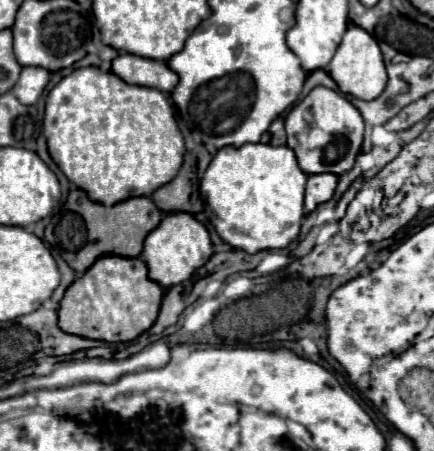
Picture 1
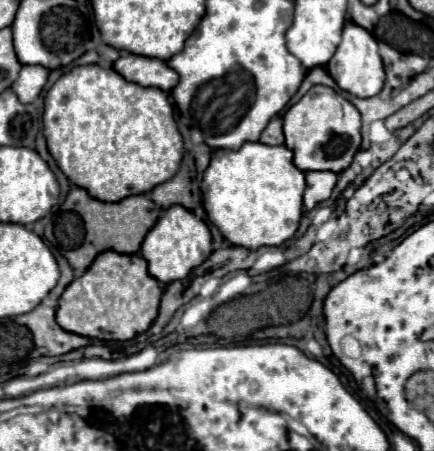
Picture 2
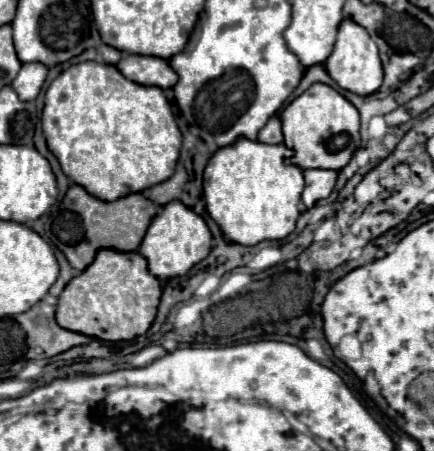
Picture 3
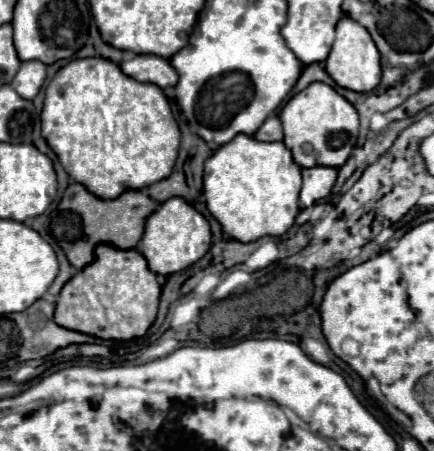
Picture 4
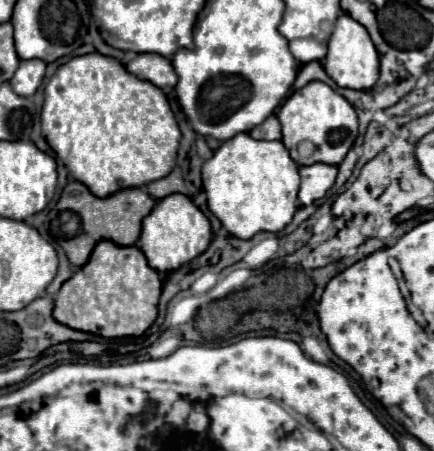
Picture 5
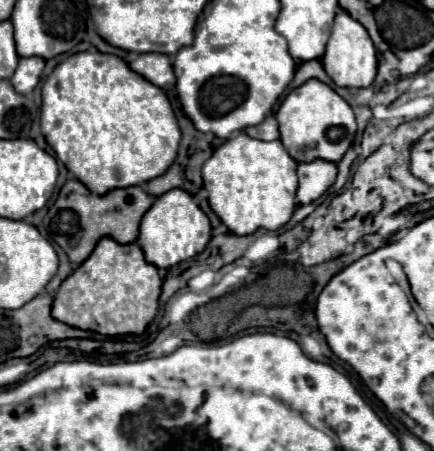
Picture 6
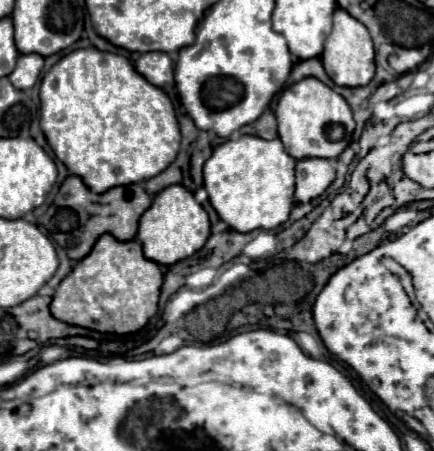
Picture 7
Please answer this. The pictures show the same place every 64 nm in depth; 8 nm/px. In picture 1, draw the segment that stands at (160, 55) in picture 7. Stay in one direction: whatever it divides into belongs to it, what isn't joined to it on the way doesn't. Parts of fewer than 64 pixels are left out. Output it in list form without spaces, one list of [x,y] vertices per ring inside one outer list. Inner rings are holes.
[[[120,54],[112,60],[112,72],[118,74],[128,84],[158,88],[170,92],[178,84],[178,76],[162,60],[150,60],[134,54]]]

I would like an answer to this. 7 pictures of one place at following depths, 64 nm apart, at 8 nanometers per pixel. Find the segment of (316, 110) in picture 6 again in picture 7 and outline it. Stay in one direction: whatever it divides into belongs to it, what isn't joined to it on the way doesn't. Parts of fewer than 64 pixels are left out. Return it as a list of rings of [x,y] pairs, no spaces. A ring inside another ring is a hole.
[[[316,78],[300,80],[300,84],[292,84],[286,90],[282,90],[278,104],[276,104],[276,120],[278,120],[278,136],[286,148],[286,152],[296,158],[338,158],[340,152],[350,144],[352,132],[354,132],[354,118],[348,102],[336,94],[332,88],[328,88],[324,82]]]

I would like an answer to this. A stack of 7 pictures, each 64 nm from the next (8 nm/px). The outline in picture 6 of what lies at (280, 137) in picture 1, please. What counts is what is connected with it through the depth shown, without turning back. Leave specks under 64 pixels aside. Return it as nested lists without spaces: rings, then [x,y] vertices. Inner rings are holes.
[[[268,114],[264,118],[264,122],[260,122],[258,126],[248,126],[244,132],[252,138],[258,138],[258,140],[278,140],[280,138],[278,122],[276,122],[274,114]]]

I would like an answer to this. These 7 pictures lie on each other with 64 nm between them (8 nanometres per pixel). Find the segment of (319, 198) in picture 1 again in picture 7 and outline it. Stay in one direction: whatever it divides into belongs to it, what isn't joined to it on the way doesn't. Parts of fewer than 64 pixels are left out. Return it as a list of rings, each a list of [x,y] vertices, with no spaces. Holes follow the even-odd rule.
[[[298,160],[296,162],[296,202],[310,202],[320,196],[334,180],[334,164],[330,160]]]

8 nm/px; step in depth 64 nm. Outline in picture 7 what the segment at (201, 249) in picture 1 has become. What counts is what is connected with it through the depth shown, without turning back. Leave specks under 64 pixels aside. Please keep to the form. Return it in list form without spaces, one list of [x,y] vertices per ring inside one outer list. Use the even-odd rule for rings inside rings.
[[[172,184],[172,188],[164,188],[152,200],[152,206],[140,218],[140,228],[136,238],[144,248],[144,256],[158,264],[174,264],[198,252],[206,238],[210,236],[210,220],[206,210],[194,200],[194,194],[180,184]]]

